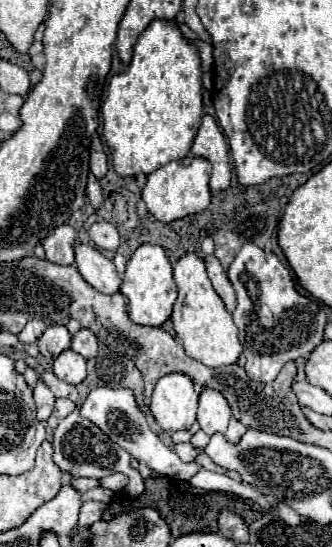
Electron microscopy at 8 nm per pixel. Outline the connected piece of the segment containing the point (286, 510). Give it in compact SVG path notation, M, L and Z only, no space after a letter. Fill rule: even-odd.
M277 503L277 513L279 513L279 517L287 523L287 525L291 525L291 527L297 527L299 523L301 523L301 517L297 515L297 511L293 511L289 505L285 505L285 503Z

